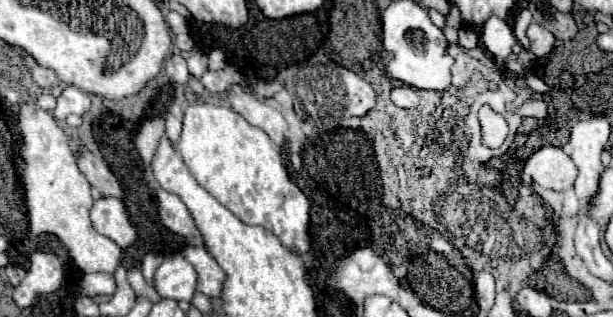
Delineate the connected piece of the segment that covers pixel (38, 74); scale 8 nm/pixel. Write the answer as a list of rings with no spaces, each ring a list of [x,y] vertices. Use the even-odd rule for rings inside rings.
[[[39,64],[31,70],[31,74],[33,74],[33,80],[35,80],[41,88],[51,88],[51,86],[57,84],[57,76],[55,76],[55,72],[49,70],[49,68],[41,68]]]

